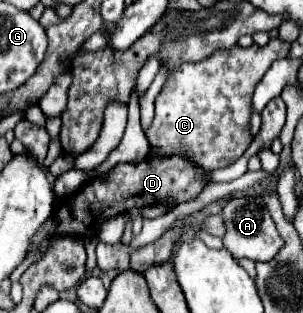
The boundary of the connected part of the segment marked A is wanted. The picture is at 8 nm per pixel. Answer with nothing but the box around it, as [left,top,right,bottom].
[222,196,284,262]

